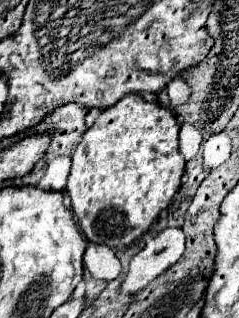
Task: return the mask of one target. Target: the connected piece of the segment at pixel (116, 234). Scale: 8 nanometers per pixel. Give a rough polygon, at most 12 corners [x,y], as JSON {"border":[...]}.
{"border":[[127,94],[67,180],[89,242],[123,250],[181,186],[171,110]]}

